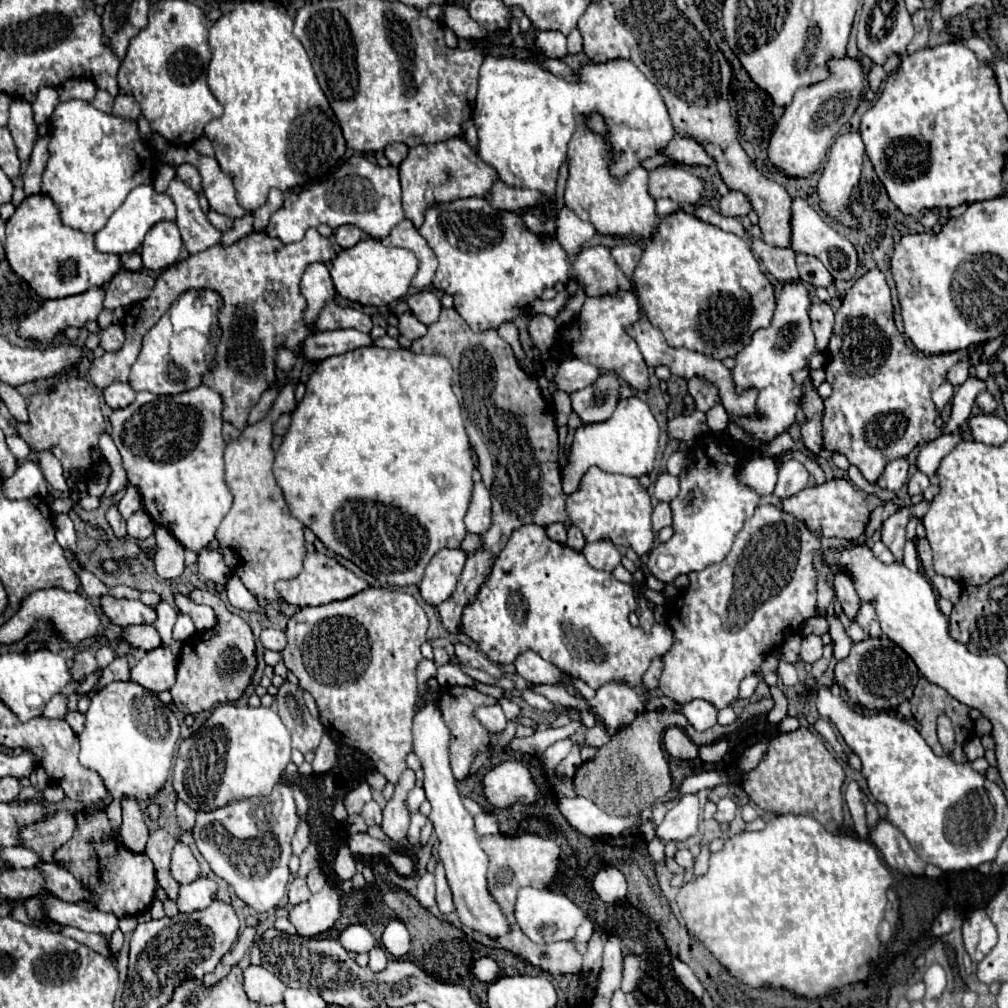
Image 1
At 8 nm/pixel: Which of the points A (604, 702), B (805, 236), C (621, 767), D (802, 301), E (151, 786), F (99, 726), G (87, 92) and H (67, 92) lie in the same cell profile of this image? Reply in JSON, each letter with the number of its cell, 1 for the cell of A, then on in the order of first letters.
{"A":1,"B":2,"C":3,"D":4,"E":5,"F":5,"G":6,"H":6}

